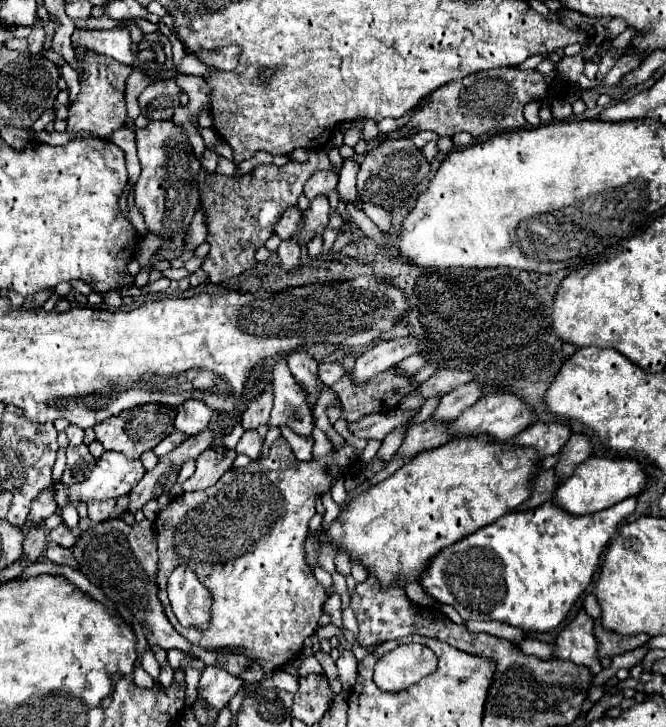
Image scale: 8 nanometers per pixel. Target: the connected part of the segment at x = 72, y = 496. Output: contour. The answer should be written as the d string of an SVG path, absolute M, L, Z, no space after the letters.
M103 452L89 474L89 478L83 484L77 484L77 488L65 488L61 482L57 484L57 504L65 506L69 500L73 504L83 498L85 502L95 500L107 500L107 498L119 498L123 494L129 494L131 488L143 478L145 468L141 460L129 460L121 452Z

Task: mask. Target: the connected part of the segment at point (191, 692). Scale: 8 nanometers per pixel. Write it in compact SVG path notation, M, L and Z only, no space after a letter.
M191 666L185 668L185 682L187 682L187 704L191 706L195 700L195 690L197 690L197 682L199 682L199 674L201 670L195 670Z

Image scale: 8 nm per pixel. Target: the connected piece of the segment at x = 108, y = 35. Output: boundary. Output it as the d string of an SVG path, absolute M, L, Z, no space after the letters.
M113 28L110 30L75 30L73 42L77 46L93 48L95 52L105 56L111 56L127 66L141 66L147 60L155 60L155 52L139 52L135 58L131 54L131 38L125 28Z

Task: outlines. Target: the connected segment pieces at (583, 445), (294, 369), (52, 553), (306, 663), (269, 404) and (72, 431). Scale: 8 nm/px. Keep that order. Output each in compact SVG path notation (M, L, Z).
M573 434L569 438L569 442L565 444L565 448L559 452L559 462L555 466L555 472L559 478L569 478L573 476L575 468L585 460L589 458L593 452L593 446L591 446L591 440L589 436L585 434Z
M295 350L291 354L287 354L287 364L289 364L289 370L293 374L293 378L303 386L303 390L309 394L309 392L315 392L317 390L317 360L305 352L305 350Z
M53 542L47 544L45 556L47 556L49 560L53 560L53 562L67 564L67 566L71 566L71 568L75 568L75 570L77 570L77 566L79 566L77 560L75 560L75 556L73 556L73 550L71 550L71 548L61 548L59 544L53 544Z
M315 656L305 658L305 660L301 662L299 676L307 676L307 674L323 674L323 668L321 668L321 664L317 662L317 658L315 658Z
M267 386L265 392L261 392L255 400L251 400L247 410L241 414L241 426L245 430L255 430L257 426L267 424L271 408L273 408L273 390L271 386Z
M70 424L65 430L65 434L67 434L69 445L79 446L83 443L84 430L81 430L77 425Z

